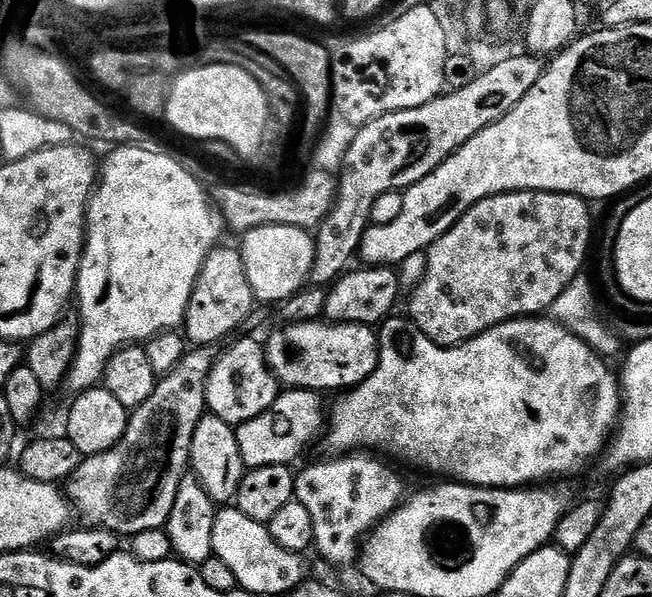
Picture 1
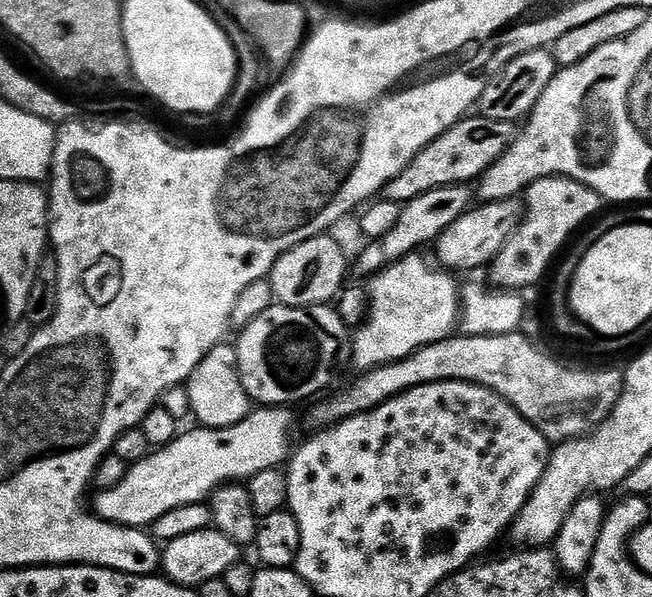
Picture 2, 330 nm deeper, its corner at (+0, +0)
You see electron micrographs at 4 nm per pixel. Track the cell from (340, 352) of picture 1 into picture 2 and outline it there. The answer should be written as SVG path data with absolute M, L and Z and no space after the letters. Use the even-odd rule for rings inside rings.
M279 302L272 305L270 310L266 310L266 314L254 318L254 322L250 322L250 326L246 326L240 333L240 341L235 341L234 347L238 354L238 374L242 378L242 386L246 386L246 394L251 400L260 406L296 406L299 400L308 400L311 396L319 397L321 394L327 393L328 387L332 384L332 379L336 376L336 371L340 368L340 363L345 363L346 357L350 352L350 328L344 323L339 311L335 307L328 304L319 304L318 306L310 306L309 308L291 308Z

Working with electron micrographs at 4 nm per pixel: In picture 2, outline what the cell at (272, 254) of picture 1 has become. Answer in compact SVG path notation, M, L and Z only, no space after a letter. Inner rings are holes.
M325 234L310 238L282 254L272 268L270 279L279 303L291 308L309 308L335 301L345 287L344 275L347 272L350 272L350 264L344 261L339 242L332 234Z

